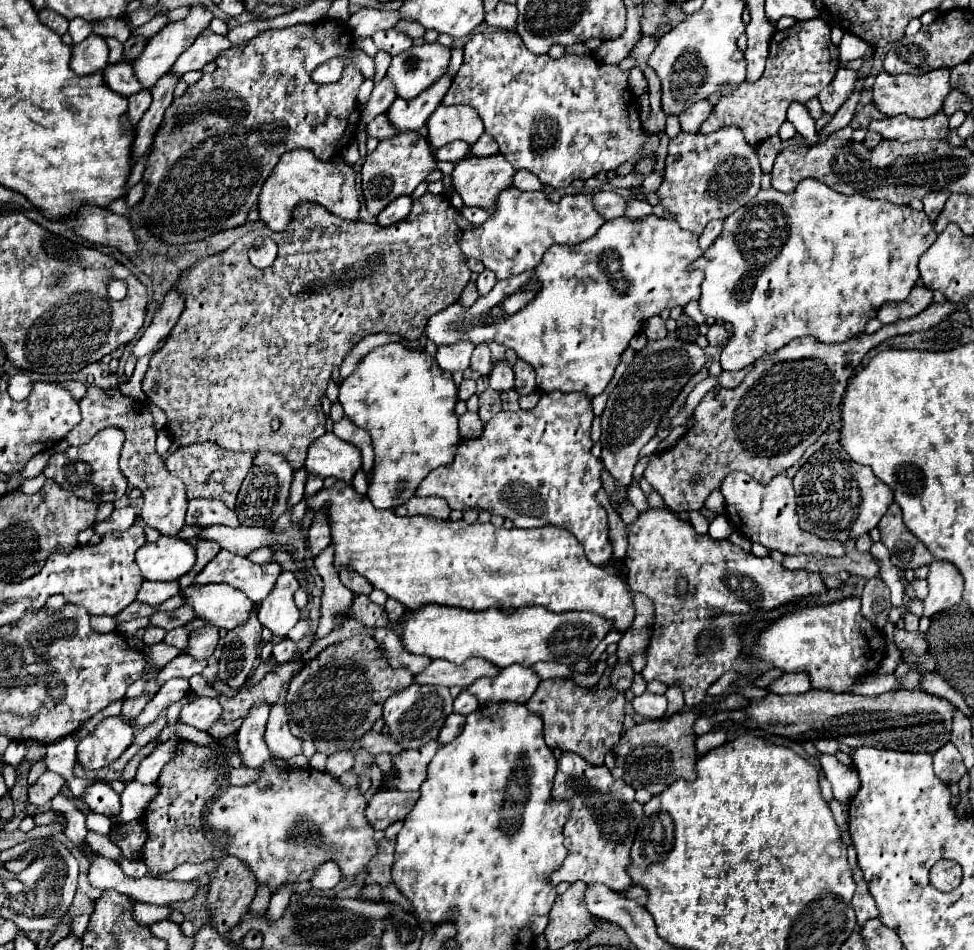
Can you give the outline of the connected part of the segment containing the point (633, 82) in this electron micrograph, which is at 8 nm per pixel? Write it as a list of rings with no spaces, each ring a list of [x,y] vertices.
[[[640,68],[630,70],[630,90],[634,92],[634,96],[642,96],[648,92],[648,82]]]

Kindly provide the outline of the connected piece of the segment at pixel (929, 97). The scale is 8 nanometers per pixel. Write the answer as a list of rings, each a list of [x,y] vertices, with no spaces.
[[[932,70],[922,76],[890,76],[888,72],[880,72],[876,76],[876,82],[872,86],[872,96],[874,96],[874,106],[884,114],[884,116],[898,116],[906,114],[910,118],[928,118],[932,114],[942,112],[942,100],[950,92],[950,70]]]

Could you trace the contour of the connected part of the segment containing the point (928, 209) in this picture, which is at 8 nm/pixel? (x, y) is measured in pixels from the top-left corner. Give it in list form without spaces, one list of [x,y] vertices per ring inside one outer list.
[[[932,192],[932,194],[926,194],[926,196],[922,198],[922,202],[924,202],[924,212],[928,214],[928,218],[930,218],[932,222],[934,222],[934,220],[938,218],[938,214],[942,212],[948,196],[950,196],[948,192]]]

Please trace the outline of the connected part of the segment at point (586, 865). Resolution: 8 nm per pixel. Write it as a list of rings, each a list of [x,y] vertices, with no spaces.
[[[564,752],[558,760],[558,772],[554,776],[552,800],[568,800],[572,804],[570,818],[562,828],[564,844],[568,856],[560,870],[552,872],[550,884],[558,886],[560,882],[604,882],[616,892],[628,890],[632,878],[626,868],[630,862],[630,848],[642,818],[642,804],[634,800],[632,786],[612,778],[608,766],[592,766],[584,762],[578,754]]]

